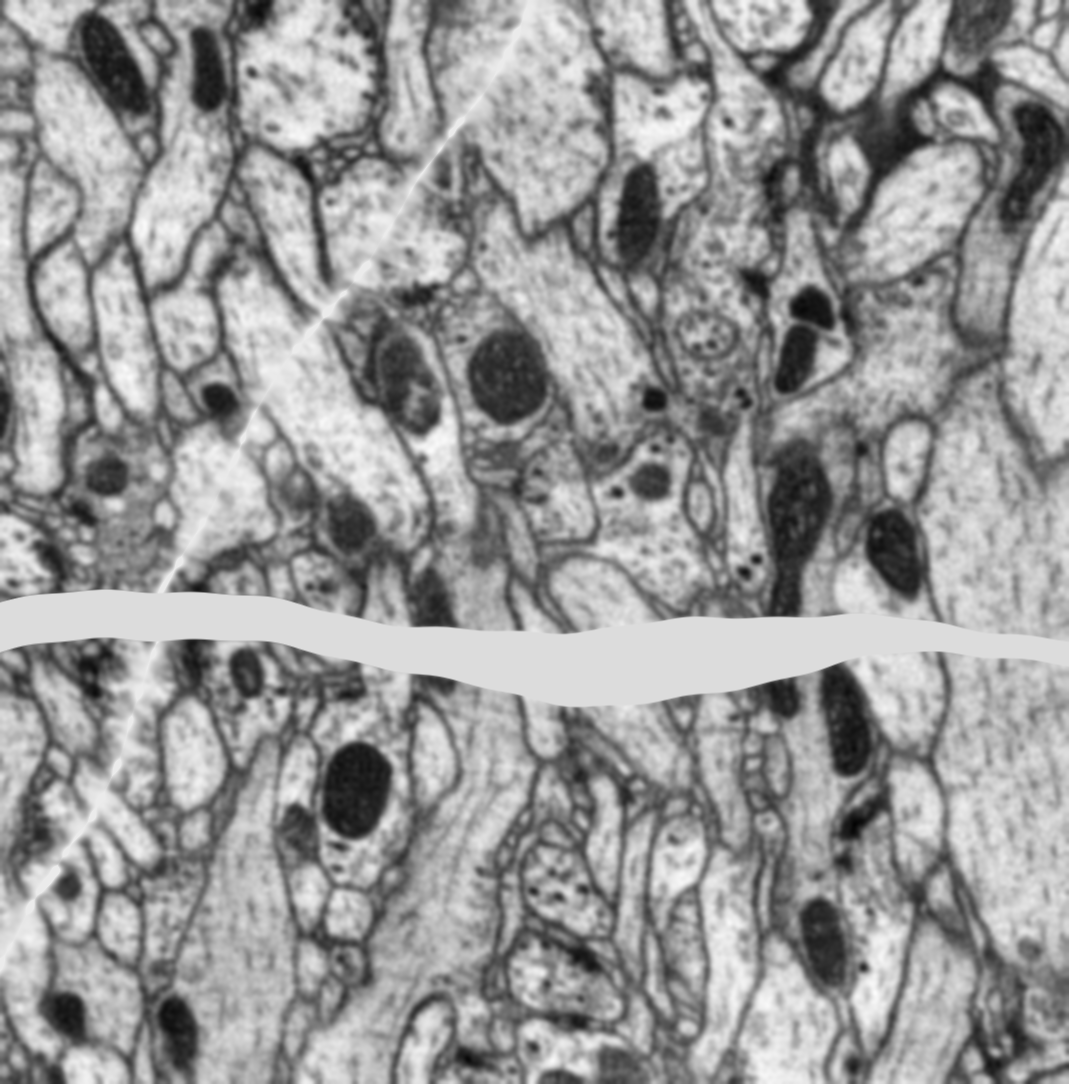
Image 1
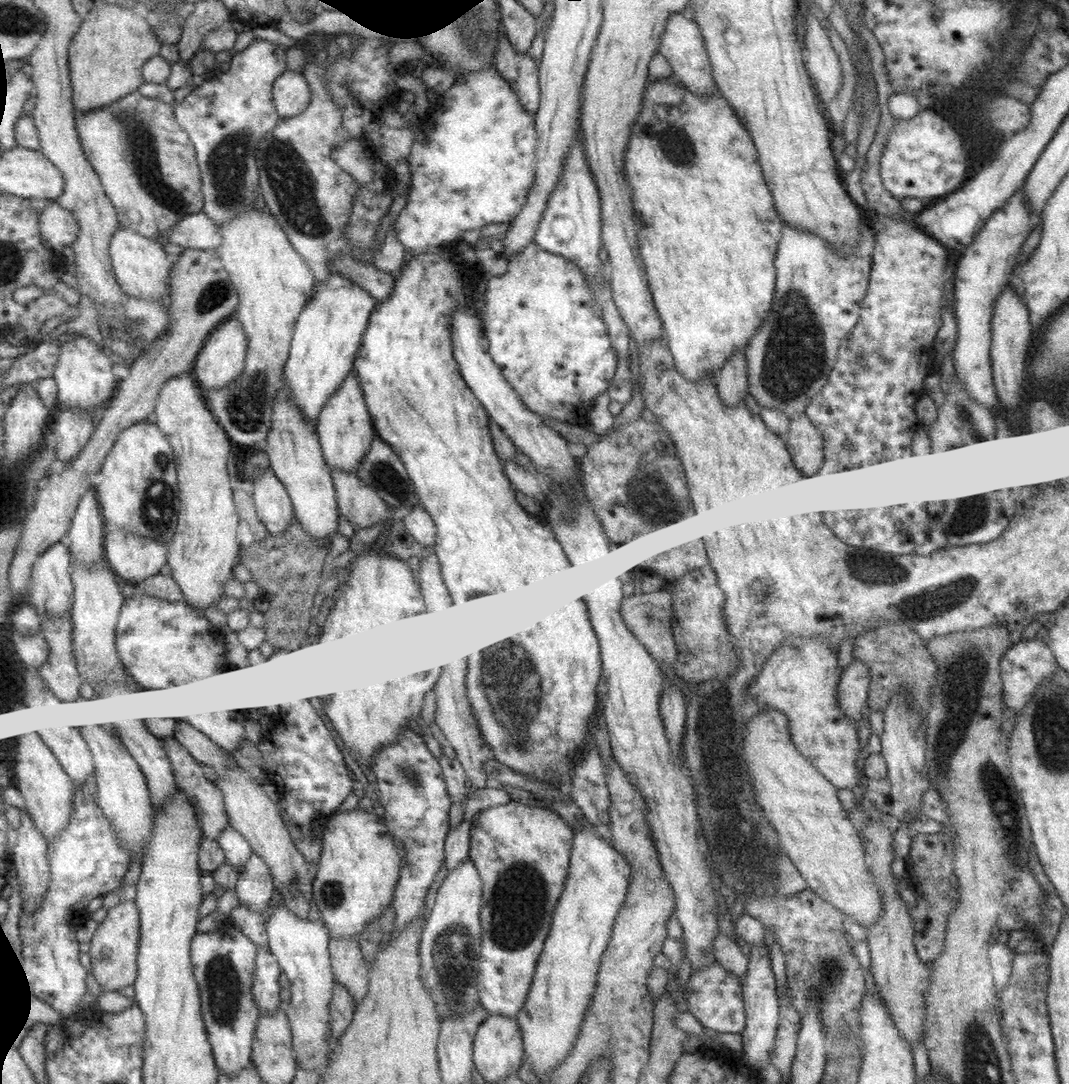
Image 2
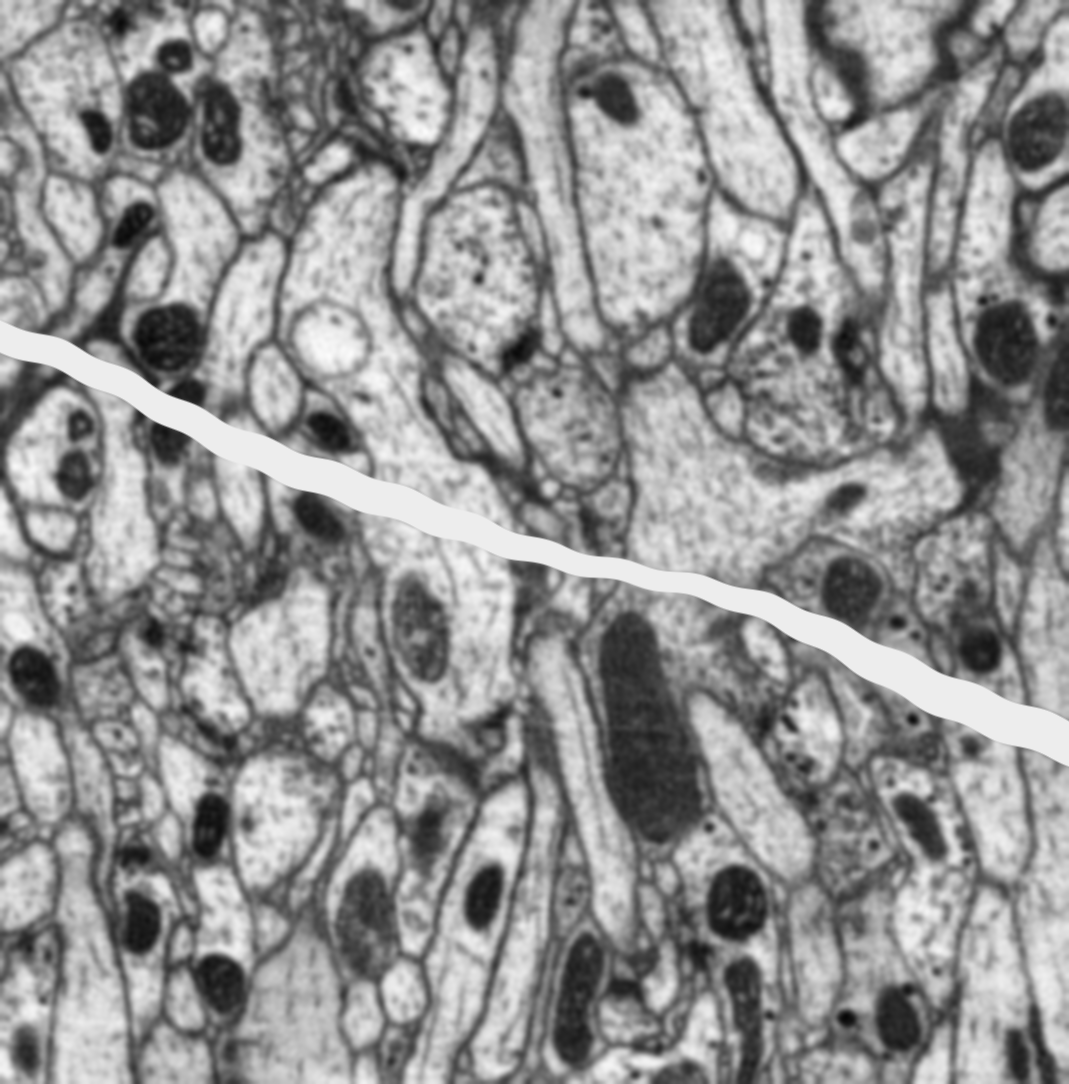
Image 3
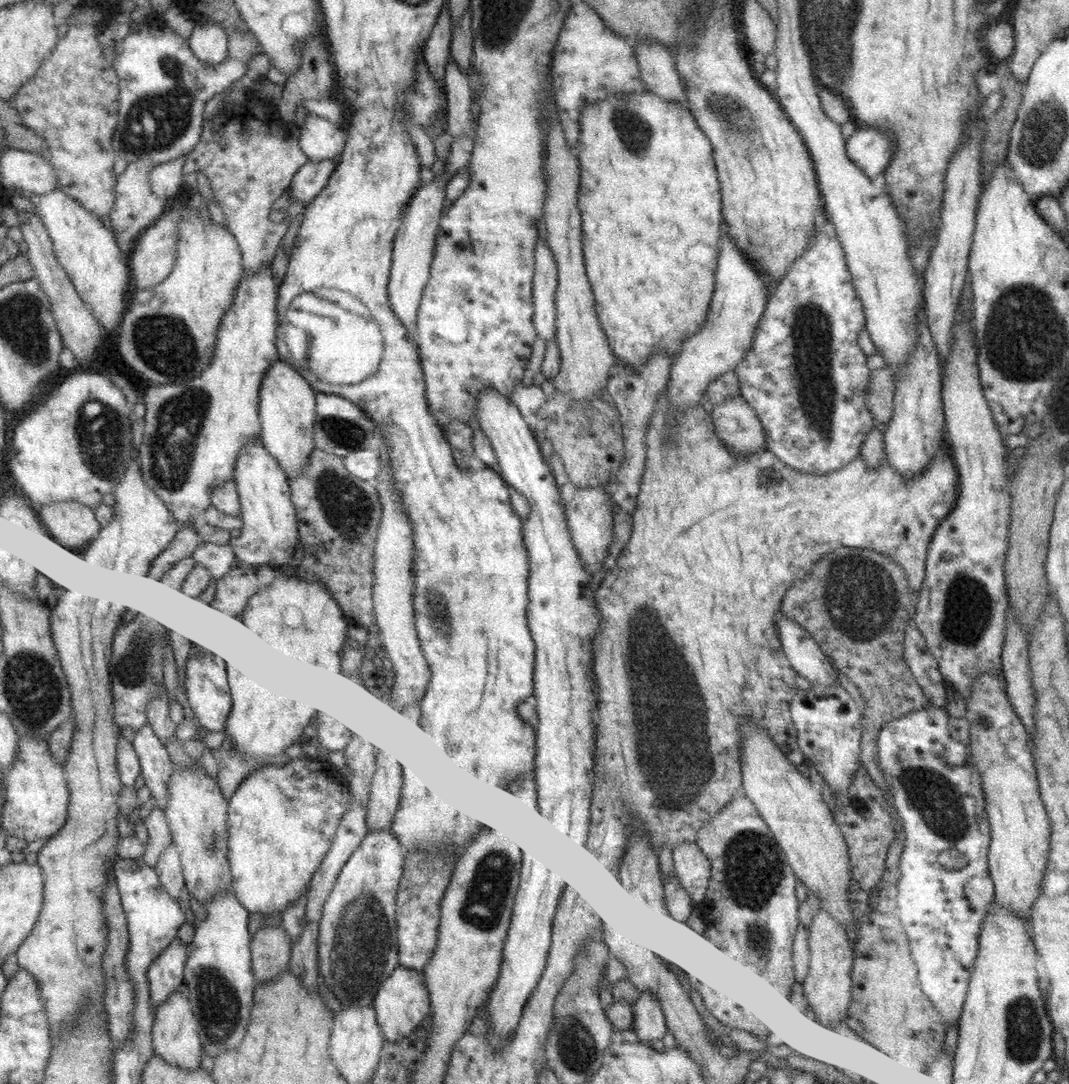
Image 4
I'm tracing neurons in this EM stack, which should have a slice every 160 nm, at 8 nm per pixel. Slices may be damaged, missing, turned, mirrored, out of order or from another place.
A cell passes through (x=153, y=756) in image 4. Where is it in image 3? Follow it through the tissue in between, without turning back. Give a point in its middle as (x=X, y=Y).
(x=144, y=722)

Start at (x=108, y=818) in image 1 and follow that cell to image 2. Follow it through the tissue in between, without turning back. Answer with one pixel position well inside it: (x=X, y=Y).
(x=301, y=945)

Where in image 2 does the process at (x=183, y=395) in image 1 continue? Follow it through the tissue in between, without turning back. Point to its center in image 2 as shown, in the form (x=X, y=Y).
(x=356, y=502)

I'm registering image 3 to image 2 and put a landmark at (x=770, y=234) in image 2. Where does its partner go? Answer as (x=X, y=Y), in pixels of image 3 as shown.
(x=694, y=162)

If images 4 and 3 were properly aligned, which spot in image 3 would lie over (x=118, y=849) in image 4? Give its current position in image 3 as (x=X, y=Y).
(x=123, y=845)

